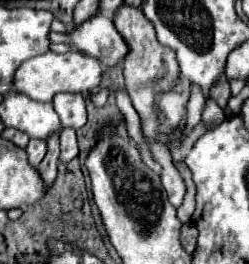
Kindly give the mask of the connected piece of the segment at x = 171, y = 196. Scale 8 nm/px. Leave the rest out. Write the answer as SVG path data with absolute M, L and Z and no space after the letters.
M148 143L154 159L162 165L162 185L168 193L168 201L174 205L174 207L180 207L182 201L184 201L184 195L186 195L186 185L184 185L184 179L180 175L180 171L176 169L176 165L172 163L172 157L168 155L168 149L160 149L158 143Z

